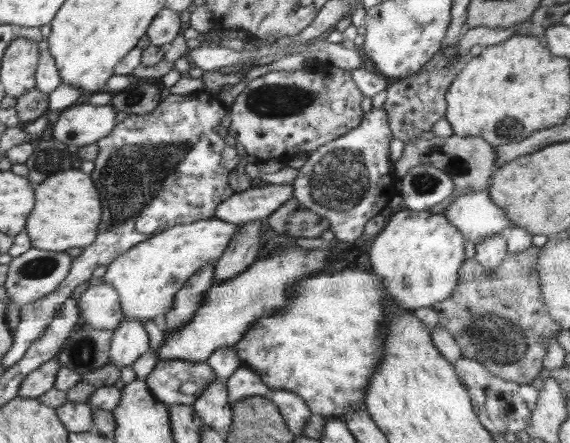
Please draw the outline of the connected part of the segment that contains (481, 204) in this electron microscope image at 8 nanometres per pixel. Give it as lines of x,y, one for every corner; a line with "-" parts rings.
489,186
477,192
457,196
453,204
443,210
443,214
463,233
463,237
475,246
489,235
513,228
505,212
491,199

